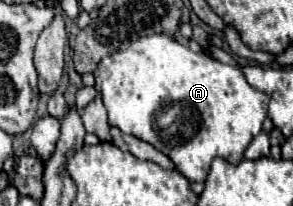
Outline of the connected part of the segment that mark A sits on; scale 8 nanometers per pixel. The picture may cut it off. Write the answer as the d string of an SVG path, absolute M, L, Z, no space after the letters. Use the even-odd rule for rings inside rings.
M165 33L141 37L125 51L103 57L93 75L95 91L101 95L109 113L109 125L117 125L123 133L151 143L155 149L165 153L175 163L177 171L189 181L205 181L215 157L239 163L243 159L243 151L253 139L253 133L257 135L261 131L267 117L269 97L253 89L239 67L225 65L205 53L193 53L189 47Z

